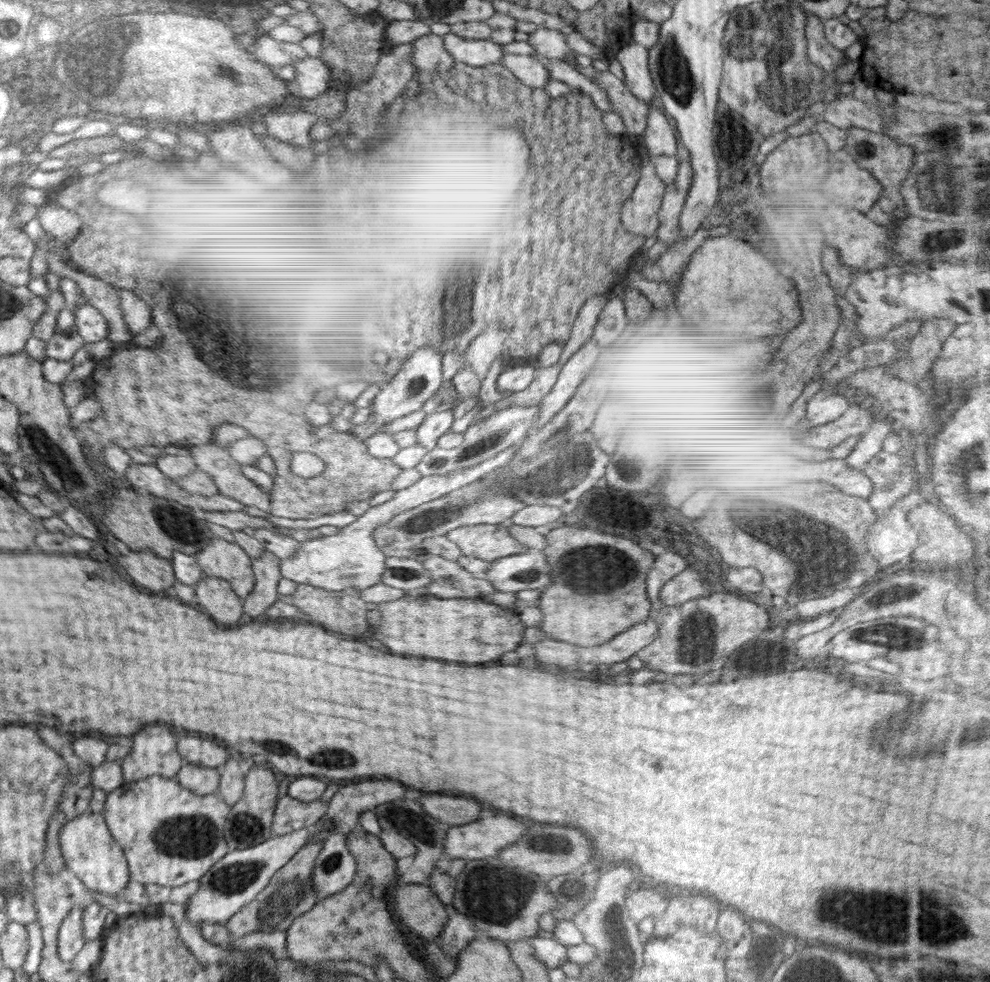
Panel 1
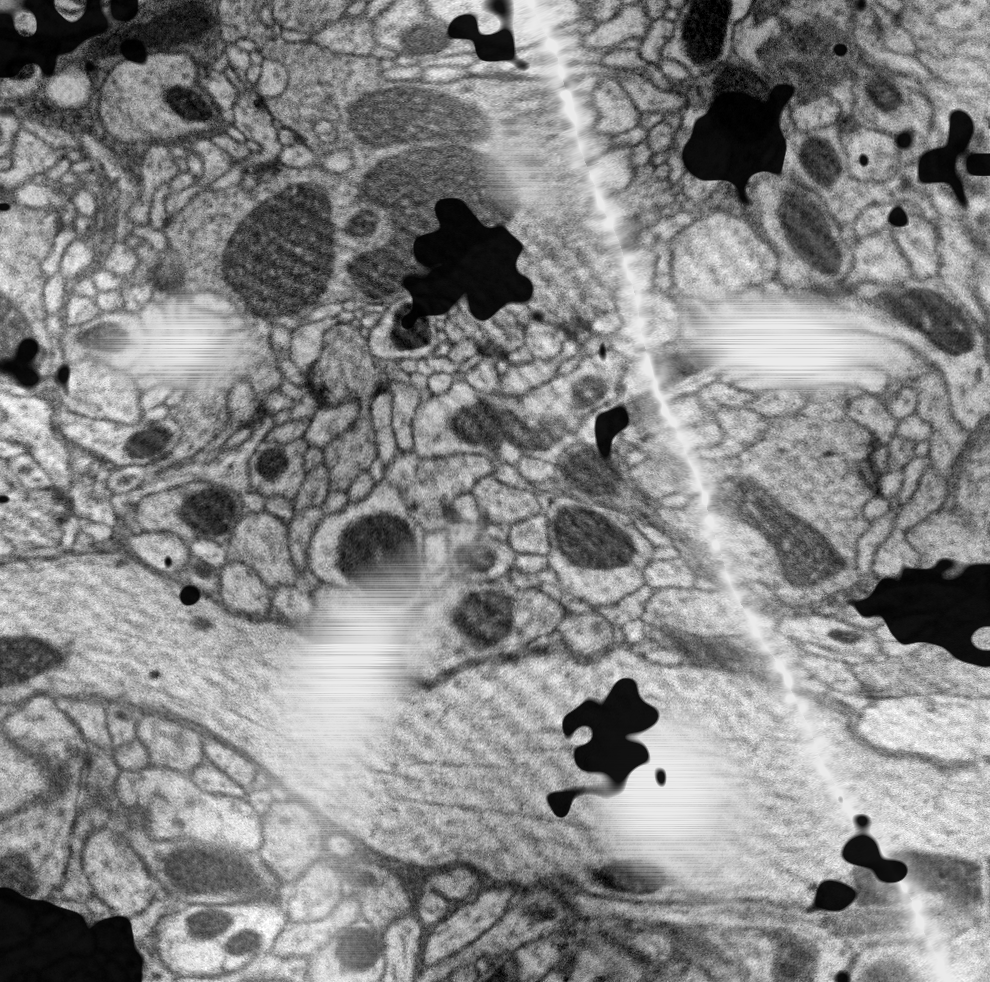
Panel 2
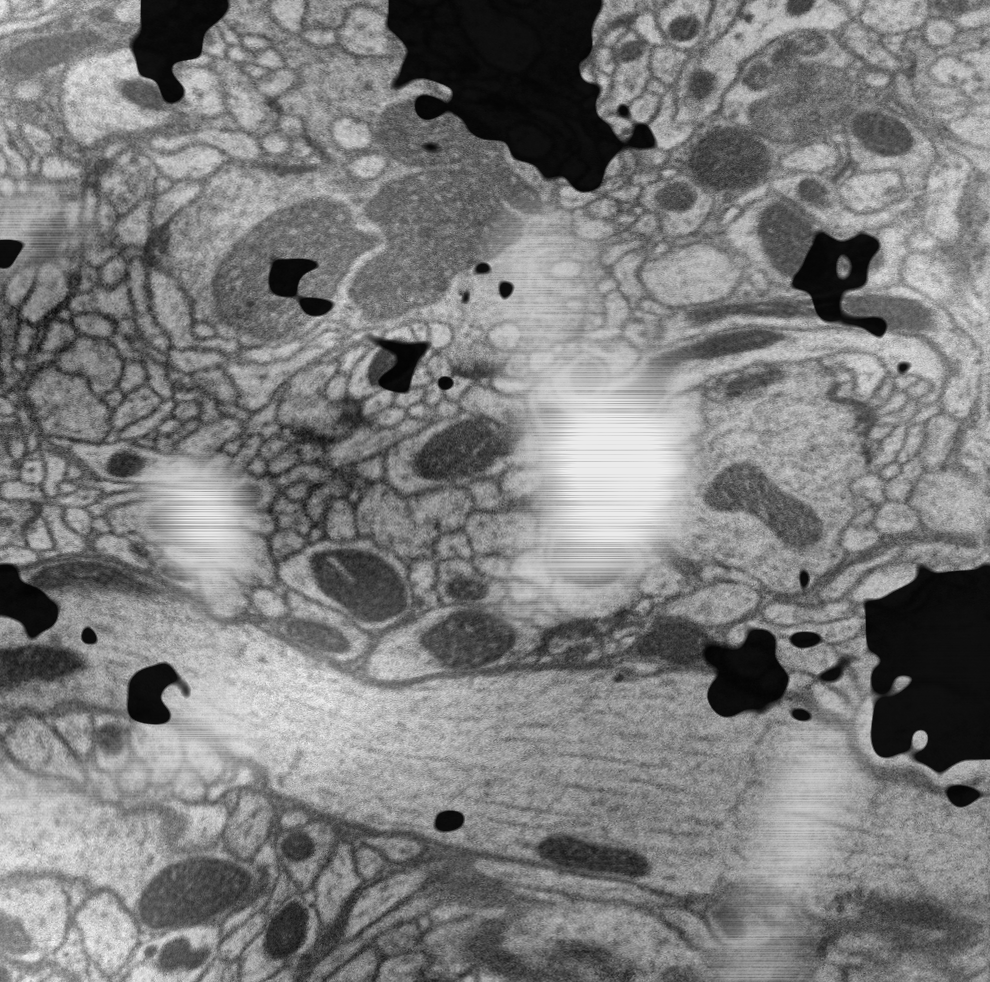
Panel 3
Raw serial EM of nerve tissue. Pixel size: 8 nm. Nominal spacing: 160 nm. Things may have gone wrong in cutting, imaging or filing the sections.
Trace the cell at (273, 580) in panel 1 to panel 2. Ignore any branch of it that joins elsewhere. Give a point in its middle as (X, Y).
(301, 530)

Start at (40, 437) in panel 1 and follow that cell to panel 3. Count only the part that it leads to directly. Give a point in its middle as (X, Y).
(66, 411)

